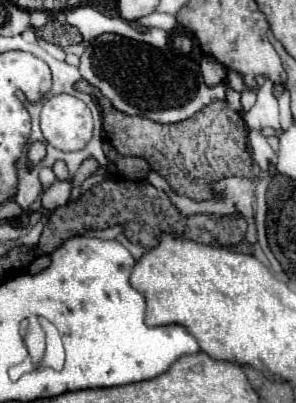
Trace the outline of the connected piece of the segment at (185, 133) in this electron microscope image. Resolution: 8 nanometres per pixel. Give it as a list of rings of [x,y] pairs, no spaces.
[[[86,80],[74,84],[76,90],[86,92],[98,100],[104,120],[104,132],[112,146],[122,156],[144,158],[158,174],[162,174],[178,194],[186,194],[194,200],[210,198],[210,182],[222,176],[242,176],[256,178],[260,174],[258,164],[252,160],[248,150],[248,130],[240,112],[234,112],[226,102],[216,100],[206,110],[194,114],[176,124],[160,124],[142,116],[128,116],[116,110],[98,88],[90,86]]]

